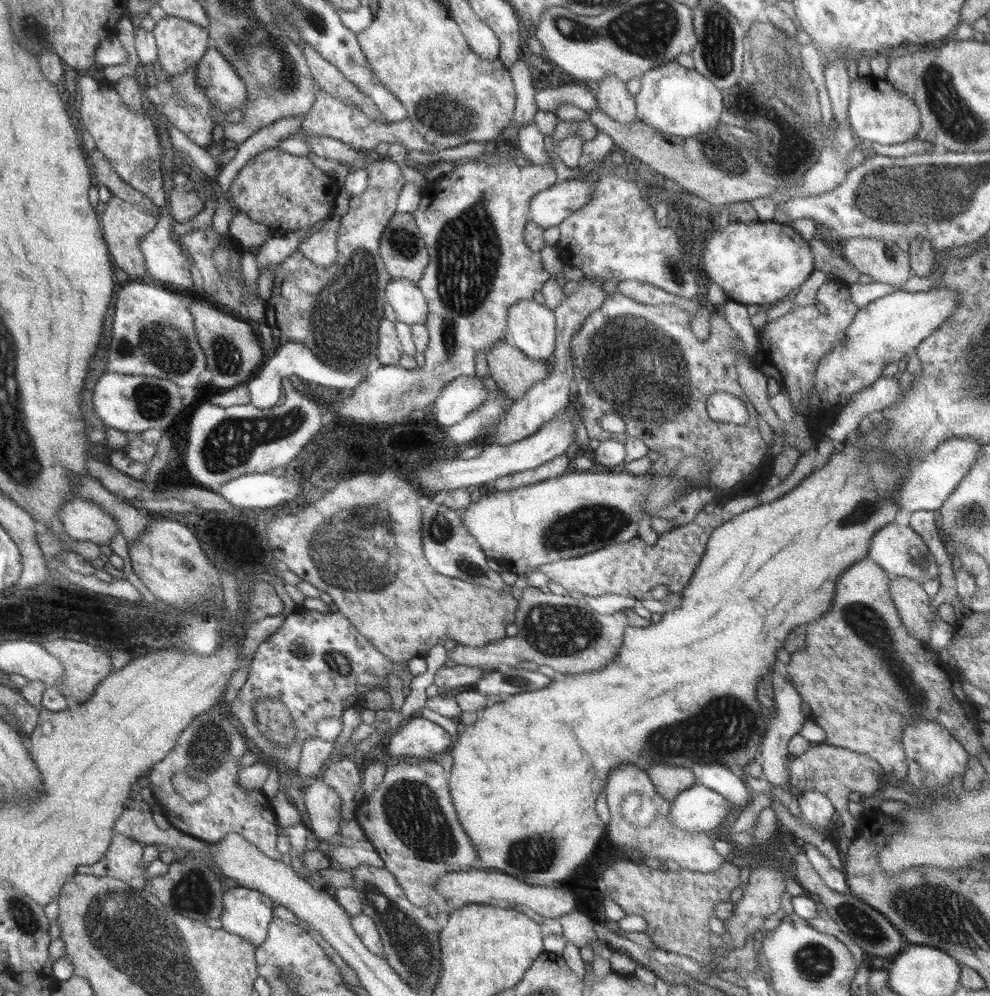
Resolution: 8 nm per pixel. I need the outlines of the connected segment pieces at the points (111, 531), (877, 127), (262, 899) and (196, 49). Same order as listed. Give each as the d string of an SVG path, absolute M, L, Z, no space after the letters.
M80 497L63 504L59 516L62 516L60 532L66 531L70 538L76 540L109 545L114 534L119 532L119 526L109 512L99 507L99 504Z
M872 74L866 77L857 77L850 83L850 95L848 97L850 99L849 109L847 110L848 122L851 124L853 134L859 141L871 140L874 143L885 145L900 144L914 139L914 135L921 127L919 110L914 101L906 97L904 93L900 93L898 88L894 89L886 79L875 77Z
M238 886L225 891L222 899L222 915L220 915L223 929L229 933L236 933L247 941L260 946L268 938L269 925L273 923L275 917L273 909L276 905L270 899L258 889Z
M177 16L160 18L152 32L157 44L158 64L170 76L188 72L212 45L208 29Z

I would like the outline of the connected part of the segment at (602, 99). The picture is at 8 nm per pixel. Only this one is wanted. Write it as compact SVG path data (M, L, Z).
M611 74L598 84L594 91L598 109L622 124L632 124L637 120L635 96L628 91L626 82L618 80Z

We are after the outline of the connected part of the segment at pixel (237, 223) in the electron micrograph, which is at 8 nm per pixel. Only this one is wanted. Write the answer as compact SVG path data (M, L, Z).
M237 212L229 224L229 236L232 236L243 248L261 247L271 236L268 226L254 222L247 214Z

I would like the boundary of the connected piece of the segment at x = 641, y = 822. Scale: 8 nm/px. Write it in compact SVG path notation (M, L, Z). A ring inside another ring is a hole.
M620 765L614 769L608 779L604 792L610 810L610 821L606 826L606 840L610 840L618 848L634 848L642 856L644 862L651 868L666 862L668 858L677 862L682 869L694 872L712 872L722 863L729 862L714 850L717 837L710 832L686 832L672 826L670 817L670 802L664 800L646 771L634 765Z

